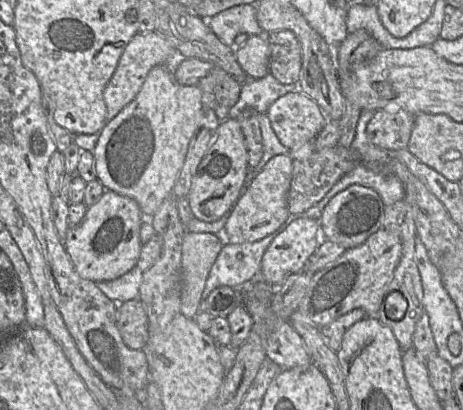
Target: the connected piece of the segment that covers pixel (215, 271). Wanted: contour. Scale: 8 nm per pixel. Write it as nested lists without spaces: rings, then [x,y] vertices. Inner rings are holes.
[[[290,213],[286,222],[276,232],[259,241],[225,244],[209,272],[202,299],[205,300],[214,289],[220,286],[243,288],[250,282],[264,280],[261,263],[265,251],[273,239],[299,217],[301,217],[300,214]]]

